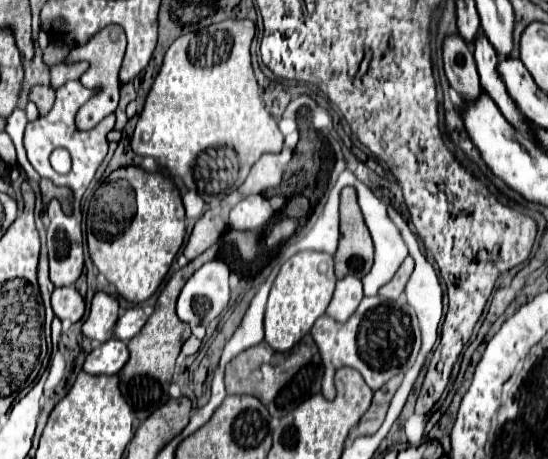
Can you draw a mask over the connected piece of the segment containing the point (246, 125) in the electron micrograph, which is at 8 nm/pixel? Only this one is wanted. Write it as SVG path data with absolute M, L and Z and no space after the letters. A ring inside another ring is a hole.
M247 19L223 21L199 29L197 33L181 35L165 53L163 67L147 95L131 139L131 149L137 155L153 157L161 167L173 171L173 177L181 177L187 189L197 191L205 199L207 193L219 193L221 201L223 193L227 193L227 189L235 189L263 153L279 153L283 147L283 135L277 127L277 119L265 109L265 103L259 97L259 85L249 55L253 35L255 23ZM185 93L195 93L195 101L185 101ZM211 145L227 145L227 149L235 149L235 157L239 157L239 173L195 173L195 157L199 157L203 149L211 149Z

